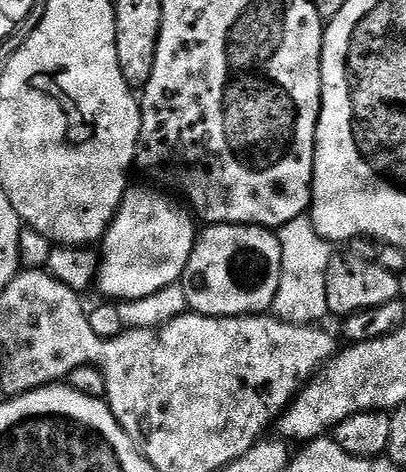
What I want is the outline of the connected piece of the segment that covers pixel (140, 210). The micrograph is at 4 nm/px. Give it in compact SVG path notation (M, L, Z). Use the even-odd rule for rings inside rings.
M135 186L126 189L121 207L99 246L101 266L95 286L109 300L139 300L139 296L151 296L159 288L178 285L197 242L198 223L180 201L172 202L167 195L160 194L165 193L160 189Z

